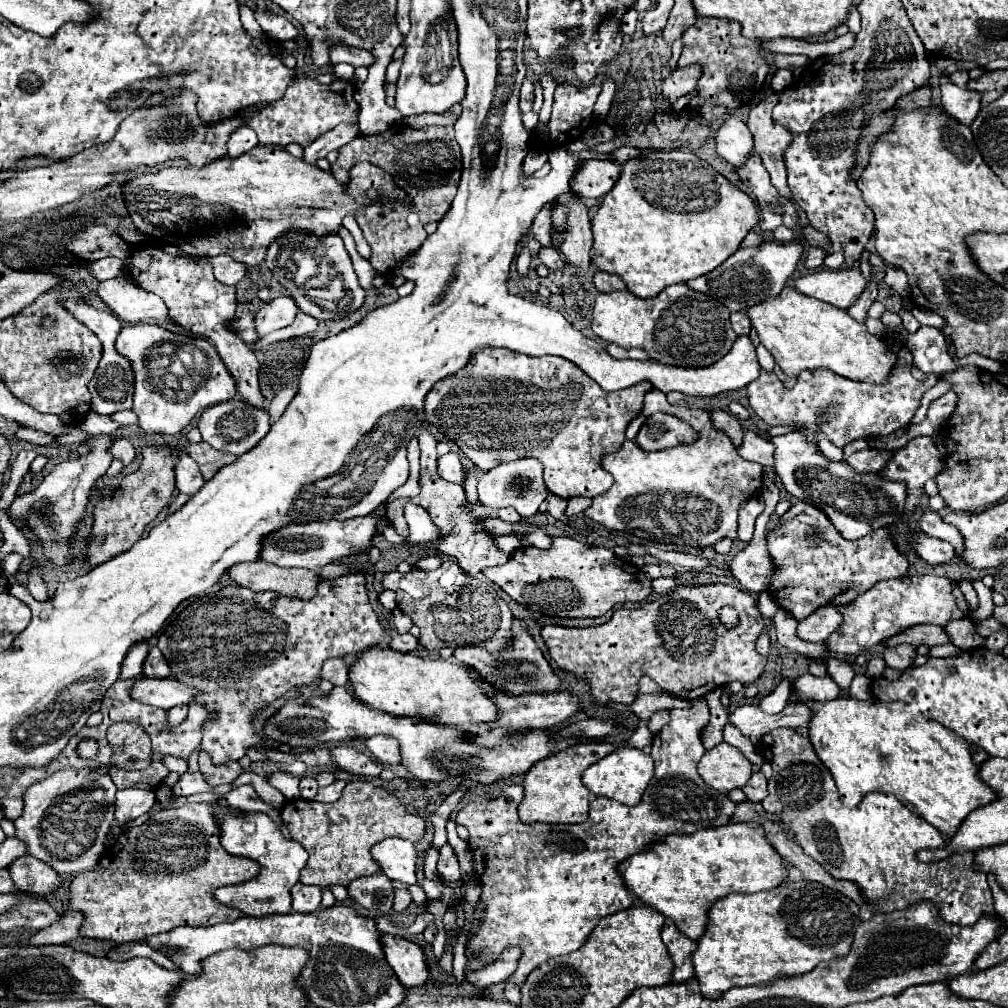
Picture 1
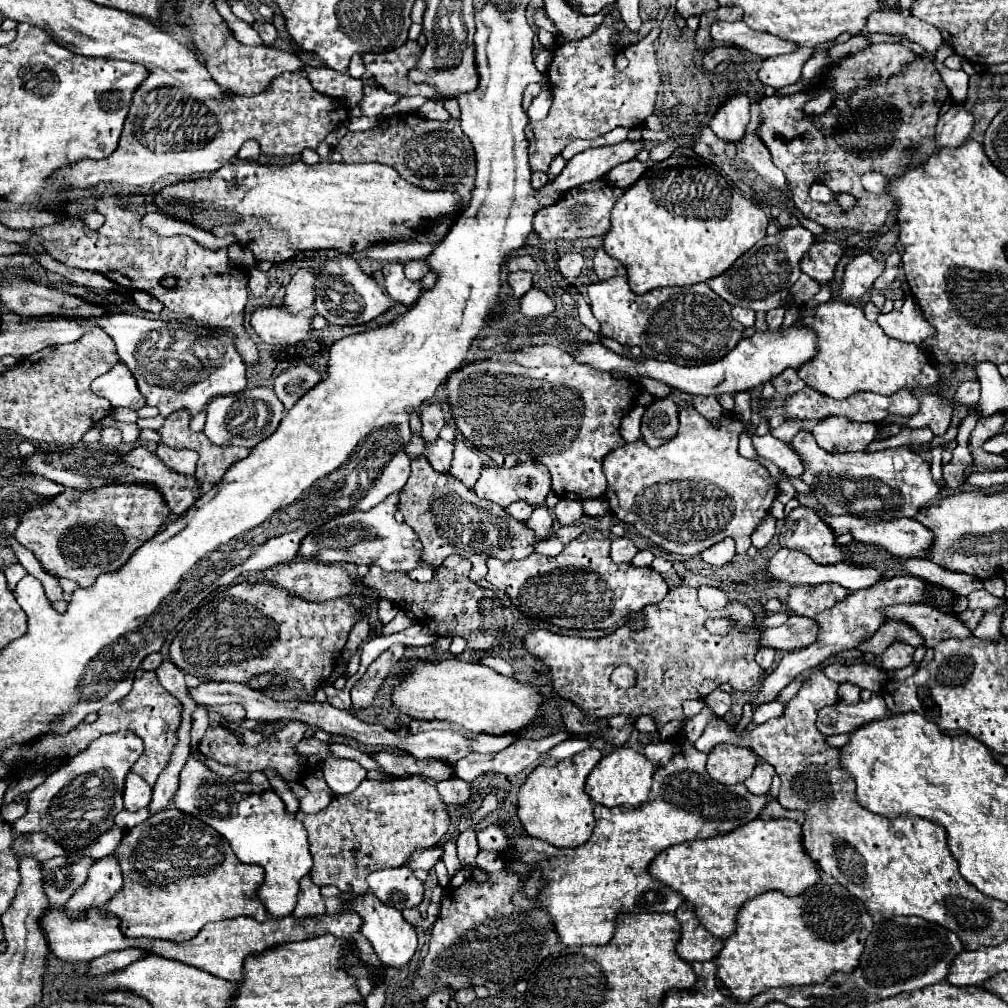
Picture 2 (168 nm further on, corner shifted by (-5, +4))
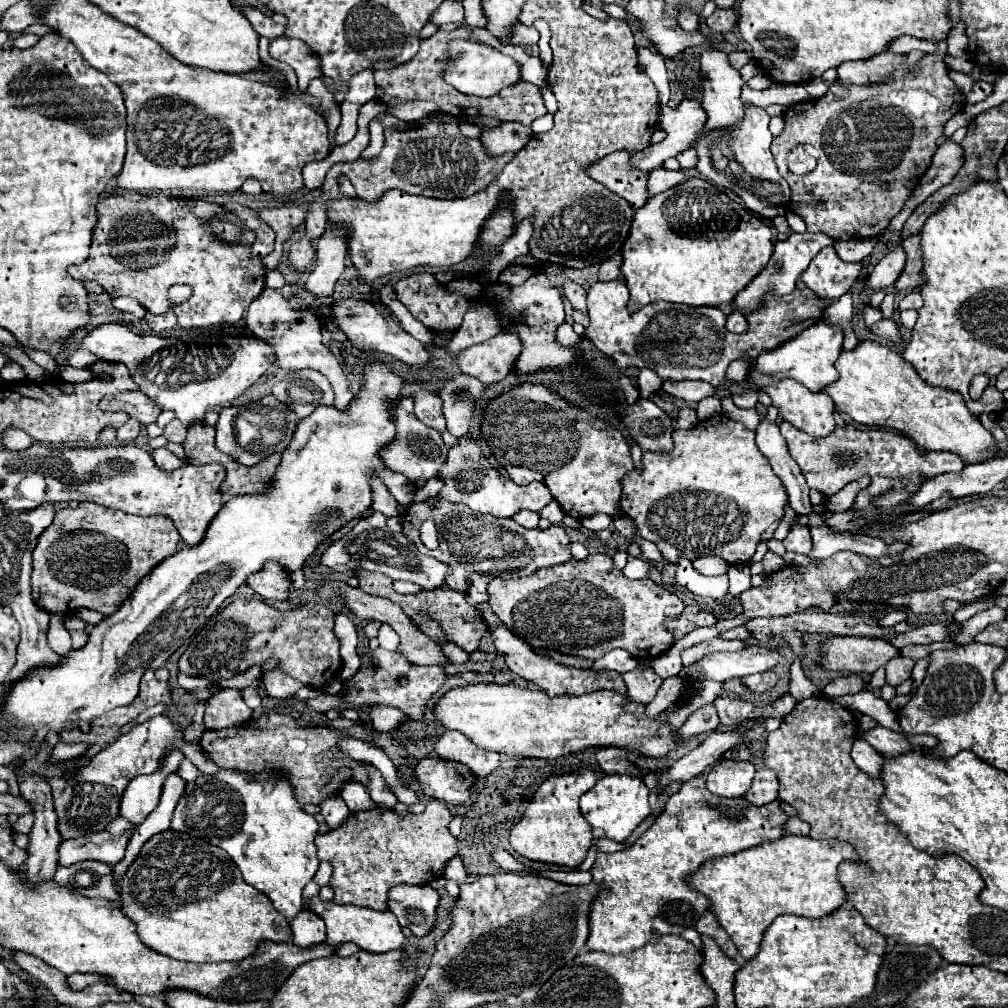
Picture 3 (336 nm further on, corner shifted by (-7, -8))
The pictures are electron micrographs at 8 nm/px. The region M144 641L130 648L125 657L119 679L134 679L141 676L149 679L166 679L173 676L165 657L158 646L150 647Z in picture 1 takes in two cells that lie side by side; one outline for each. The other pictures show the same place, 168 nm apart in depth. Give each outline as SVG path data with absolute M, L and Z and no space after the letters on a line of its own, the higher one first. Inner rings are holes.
M144 641L142 643L137 643L130 648L130 652L127 652L127 657L125 657L119 679L134 679L142 676L143 663L146 662L146 656L148 656L149 643Z
M158 646L151 647L149 650L146 662L143 663L142 676L149 677L149 679L166 679L173 676L172 670Z

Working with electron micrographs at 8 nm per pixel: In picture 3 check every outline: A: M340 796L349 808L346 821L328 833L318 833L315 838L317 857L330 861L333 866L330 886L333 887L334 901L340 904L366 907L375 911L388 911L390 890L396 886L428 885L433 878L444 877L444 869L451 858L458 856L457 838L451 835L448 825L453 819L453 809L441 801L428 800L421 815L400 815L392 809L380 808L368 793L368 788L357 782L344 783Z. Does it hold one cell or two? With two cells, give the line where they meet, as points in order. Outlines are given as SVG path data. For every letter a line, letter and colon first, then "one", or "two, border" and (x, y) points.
A: two, border (378, 806), (364, 810), (350, 813)

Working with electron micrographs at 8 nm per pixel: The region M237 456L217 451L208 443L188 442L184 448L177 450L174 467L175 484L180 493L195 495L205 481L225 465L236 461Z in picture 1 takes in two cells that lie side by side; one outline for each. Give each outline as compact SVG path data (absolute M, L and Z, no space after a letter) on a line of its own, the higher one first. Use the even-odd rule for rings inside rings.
M204 440L200 443L188 442L184 448L186 454L191 455L198 464L200 474L205 481L209 481L219 469L237 459L233 454L217 451Z
M185 448L177 450L174 474L176 488L183 494L195 495L205 483L205 479L200 474L198 464L192 459L191 455L186 454Z

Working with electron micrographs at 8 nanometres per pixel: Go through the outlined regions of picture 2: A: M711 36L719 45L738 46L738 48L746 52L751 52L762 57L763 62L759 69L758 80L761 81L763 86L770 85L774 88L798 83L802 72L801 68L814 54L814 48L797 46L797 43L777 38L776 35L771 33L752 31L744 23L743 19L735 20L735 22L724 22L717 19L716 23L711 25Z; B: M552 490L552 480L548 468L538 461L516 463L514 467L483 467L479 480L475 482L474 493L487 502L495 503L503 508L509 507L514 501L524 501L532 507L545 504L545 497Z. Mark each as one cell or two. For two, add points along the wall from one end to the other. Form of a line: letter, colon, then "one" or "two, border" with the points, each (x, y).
A: two, border (798, 48), (788, 53), (763, 59)
B: one

